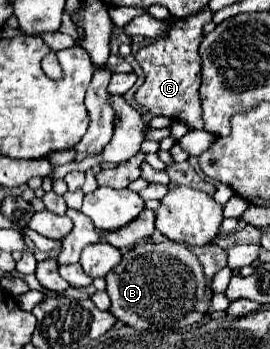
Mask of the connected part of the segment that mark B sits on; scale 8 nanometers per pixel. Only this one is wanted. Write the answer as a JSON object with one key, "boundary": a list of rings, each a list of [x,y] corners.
{"boundary":[[[165,239],[163,243],[141,243],[133,247],[105,277],[107,295],[111,299],[111,313],[133,329],[181,329],[197,323],[209,311],[209,299],[213,297],[211,279],[223,267],[225,251],[213,243],[205,247],[189,247],[183,243],[173,243],[169,239]]]}

